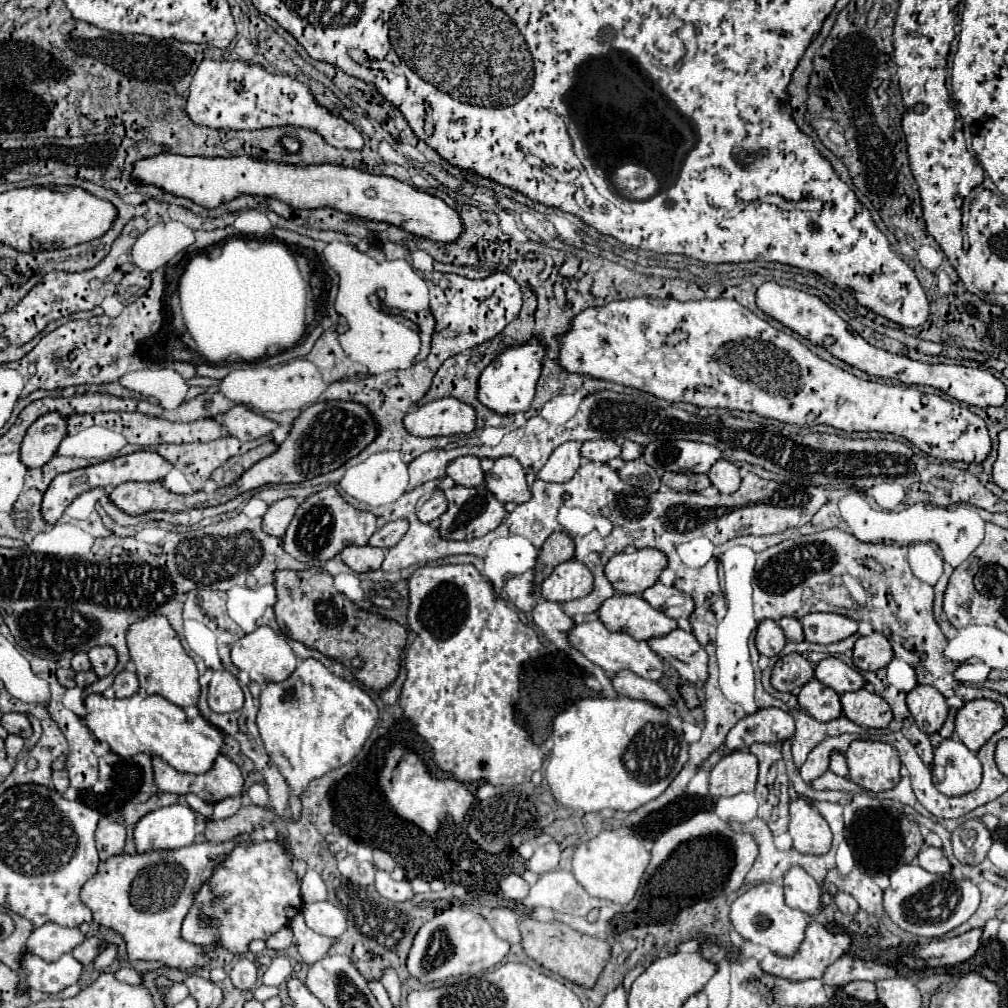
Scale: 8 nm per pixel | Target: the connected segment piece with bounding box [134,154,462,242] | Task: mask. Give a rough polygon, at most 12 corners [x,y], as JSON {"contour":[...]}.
{"contour":[[158,154],[134,176],[216,208],[330,206],[454,242],[462,218],[390,176],[250,156]]}

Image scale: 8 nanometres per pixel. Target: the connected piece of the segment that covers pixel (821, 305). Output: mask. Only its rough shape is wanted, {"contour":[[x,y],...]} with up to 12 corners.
{"contour":[[766,282],[756,304],[870,376],[1002,406],[988,370],[874,348],[824,300]]}

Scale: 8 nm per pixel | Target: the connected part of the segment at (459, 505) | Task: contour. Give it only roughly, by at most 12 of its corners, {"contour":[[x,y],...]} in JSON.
{"contour":[[452,486],[440,534],[472,540],[498,528],[504,504],[484,486]]}

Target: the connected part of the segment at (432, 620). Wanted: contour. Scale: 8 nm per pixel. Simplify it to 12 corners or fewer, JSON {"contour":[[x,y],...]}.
{"contour":[[472,564],[408,578],[404,716],[458,782],[530,782],[544,654]]}

